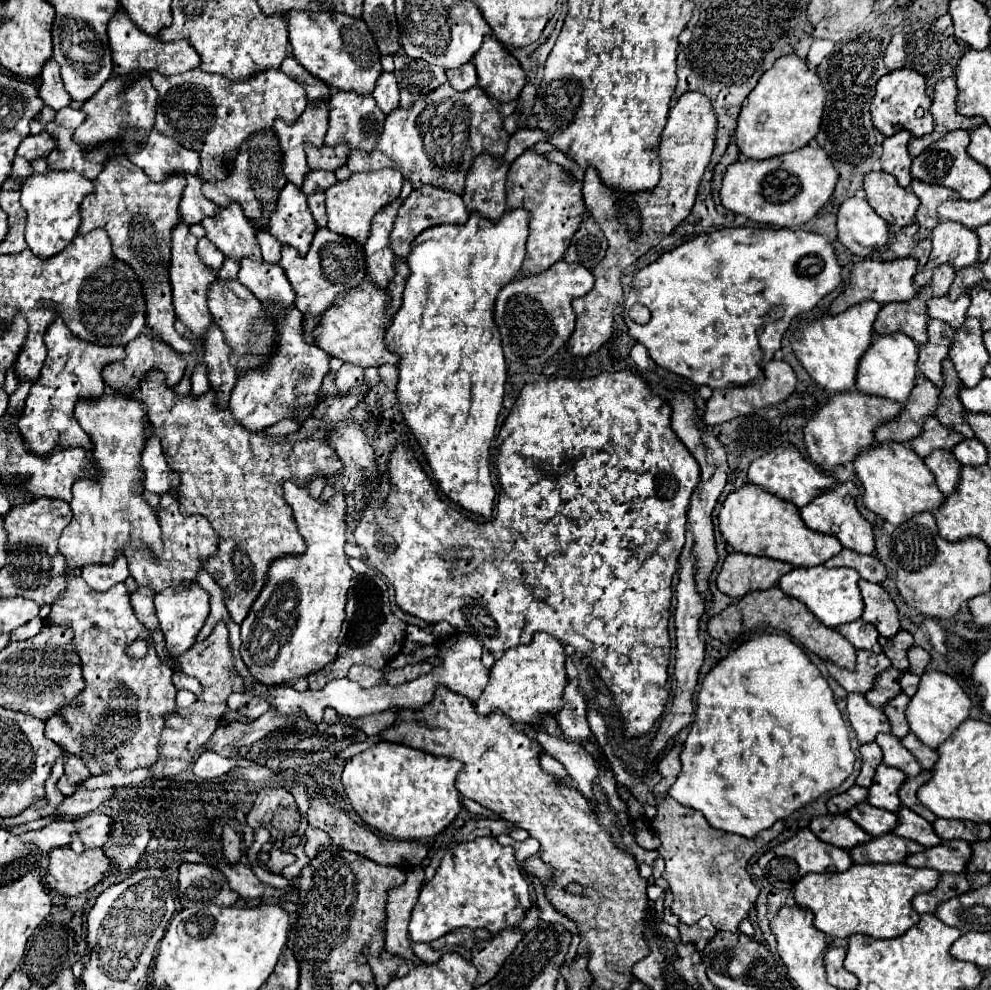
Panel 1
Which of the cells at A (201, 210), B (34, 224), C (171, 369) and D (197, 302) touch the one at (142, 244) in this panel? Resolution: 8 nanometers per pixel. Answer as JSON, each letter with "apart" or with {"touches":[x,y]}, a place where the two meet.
{"A":{"touches":[181,198]},"B":{"touches":[80,205]},"C":{"touches":[164,342]},"D":{"touches":[170,267]}}

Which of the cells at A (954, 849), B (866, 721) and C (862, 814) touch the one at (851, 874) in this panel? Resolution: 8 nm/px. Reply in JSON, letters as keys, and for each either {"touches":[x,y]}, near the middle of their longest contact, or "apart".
{"A":{"touches":[923,867]},"B":"apart","C":"apart"}

